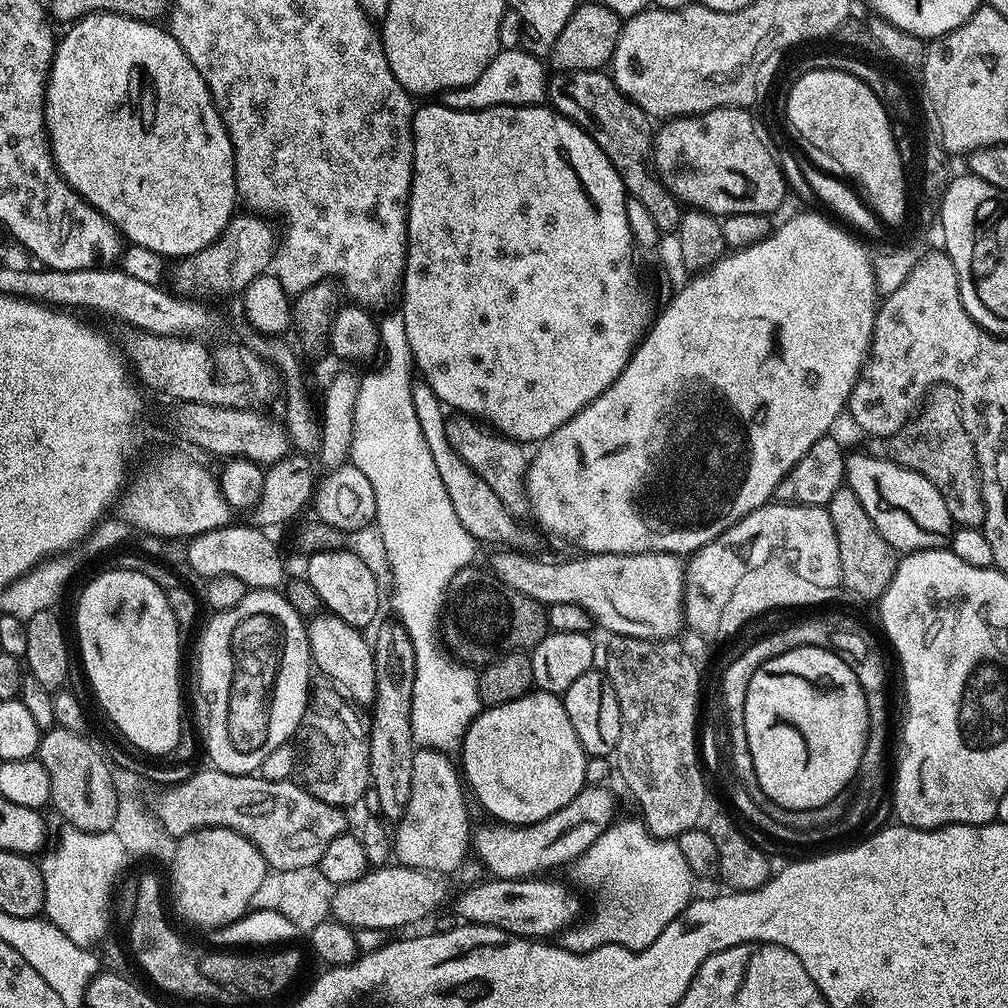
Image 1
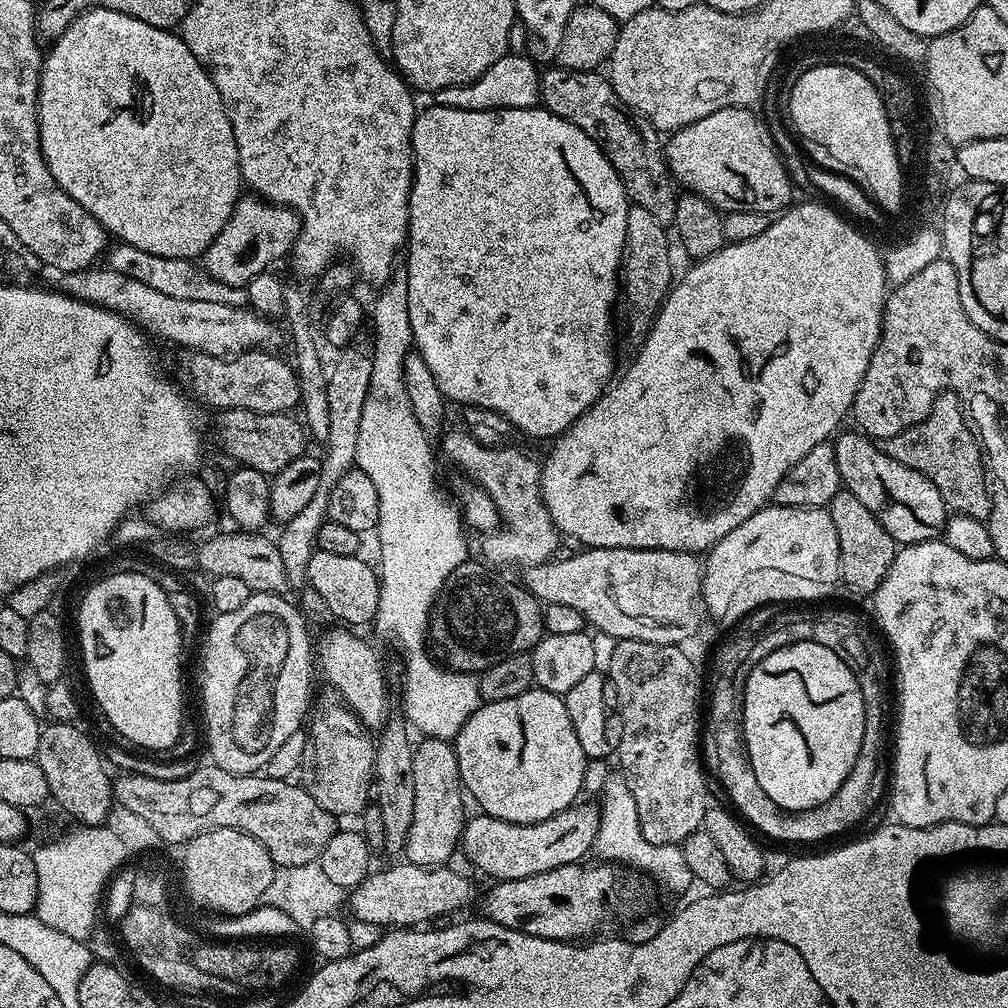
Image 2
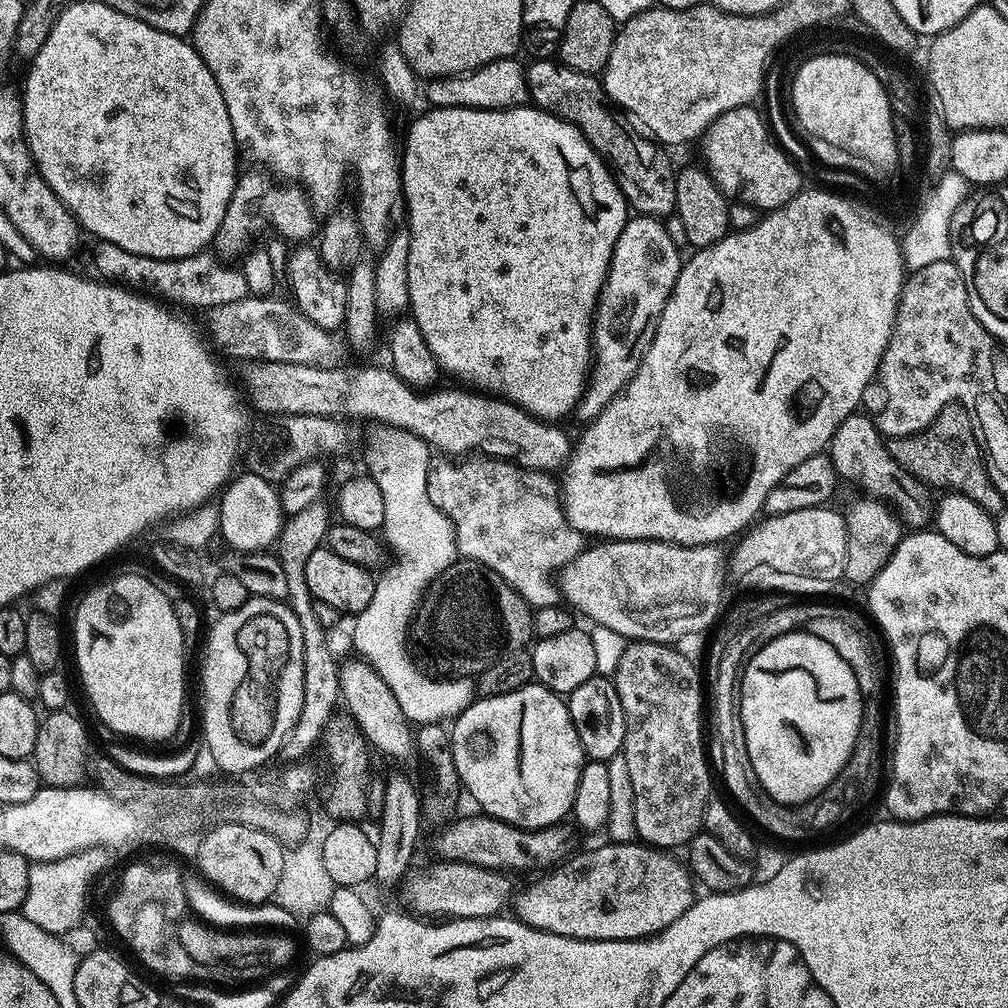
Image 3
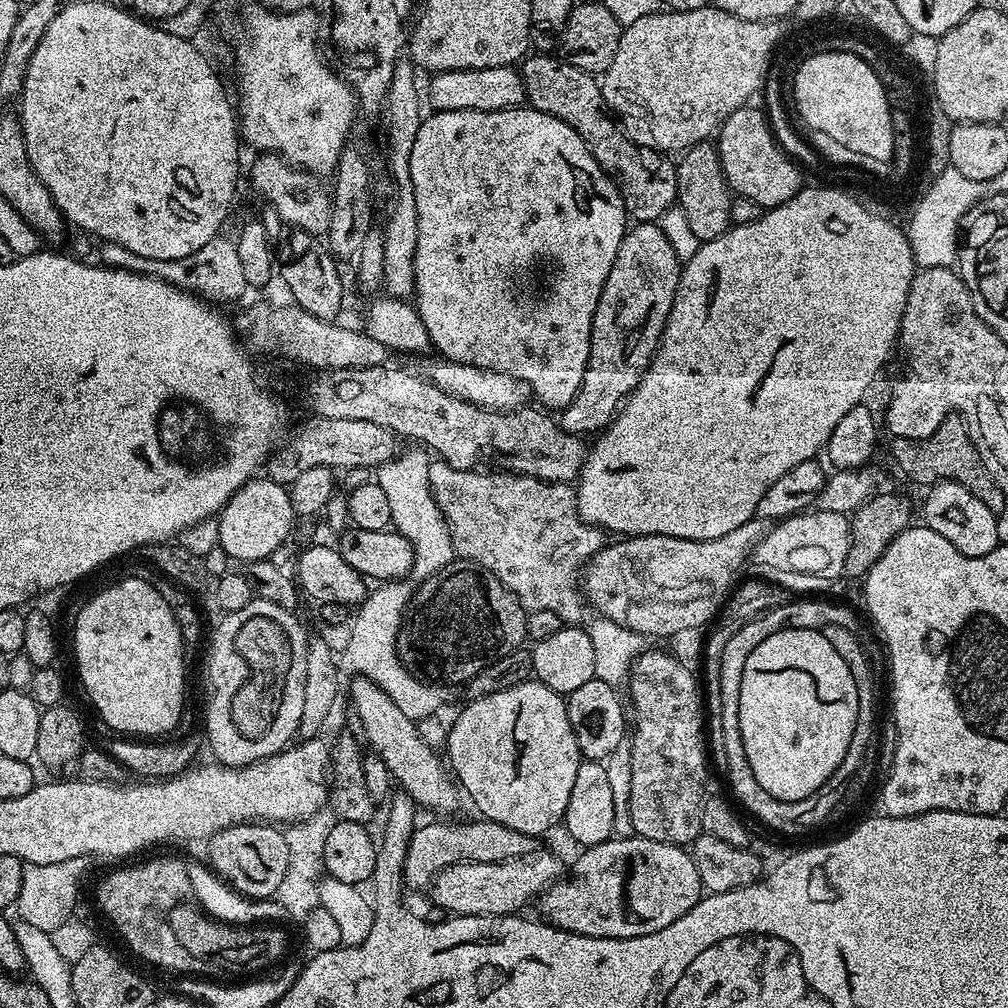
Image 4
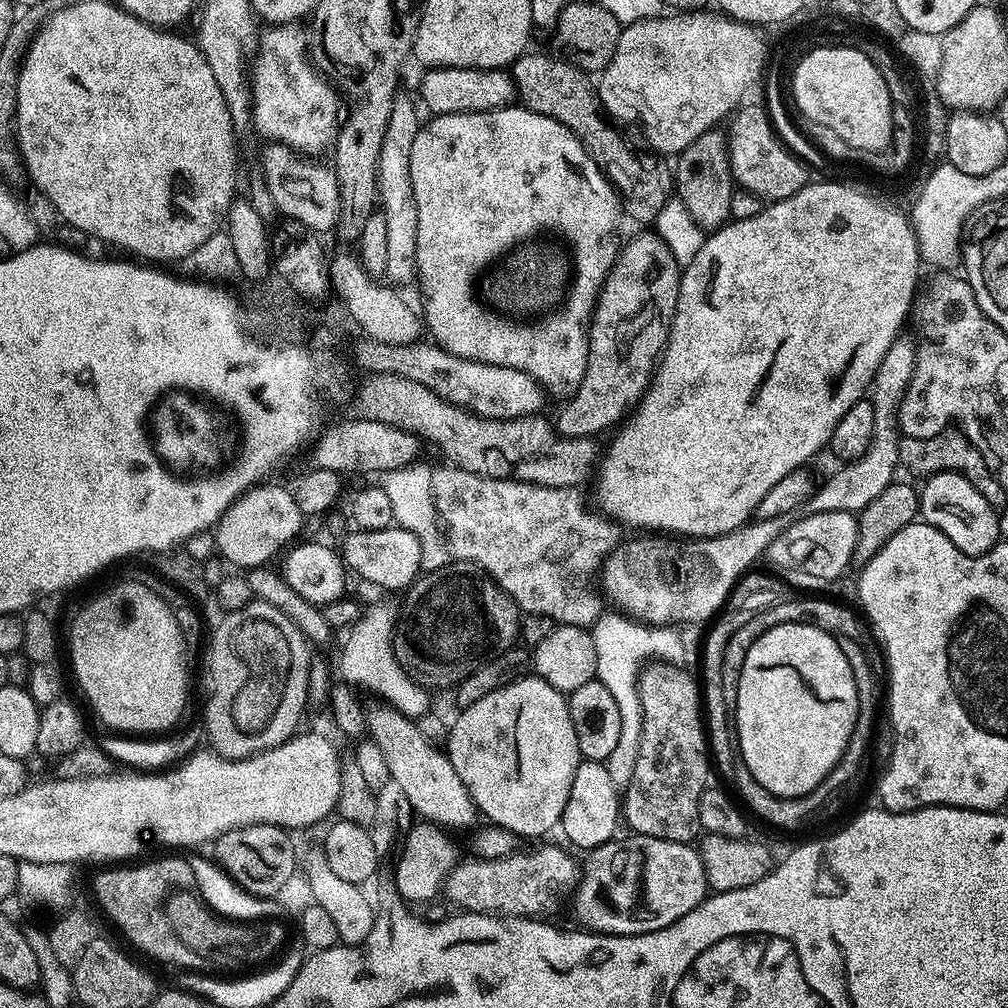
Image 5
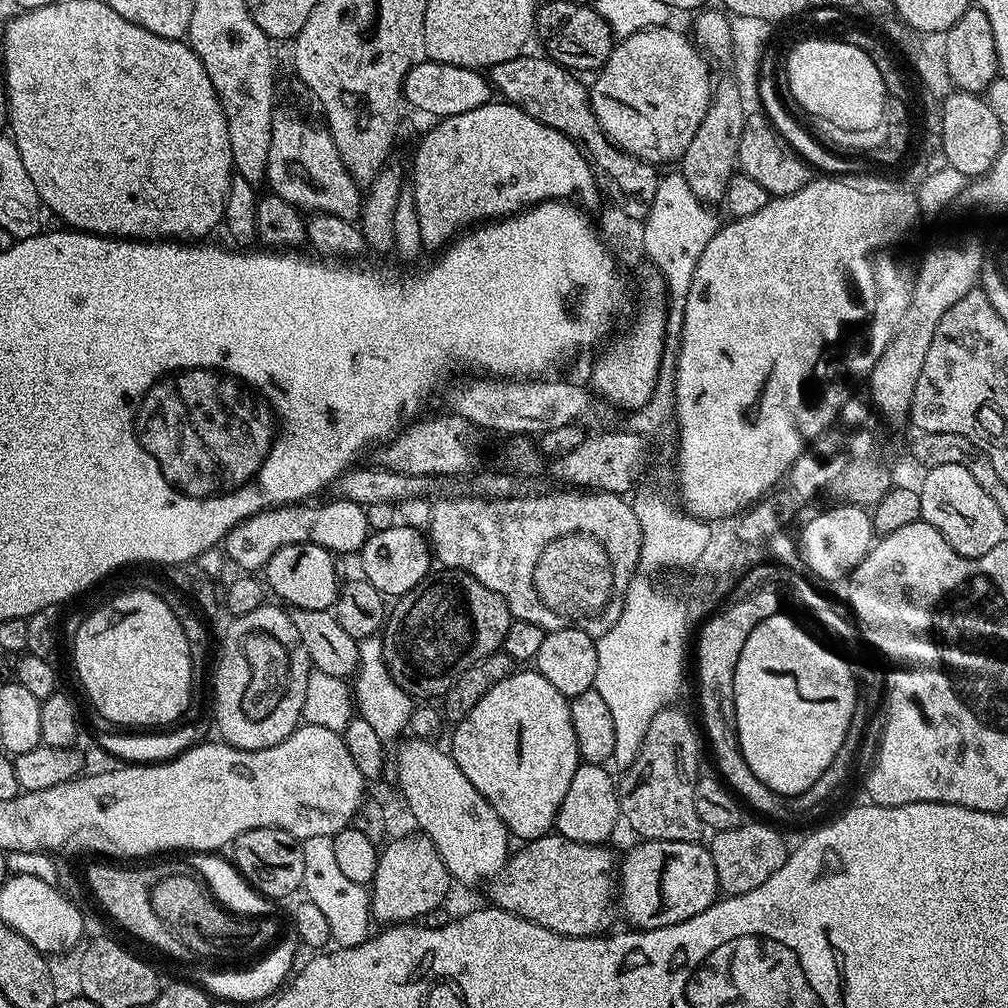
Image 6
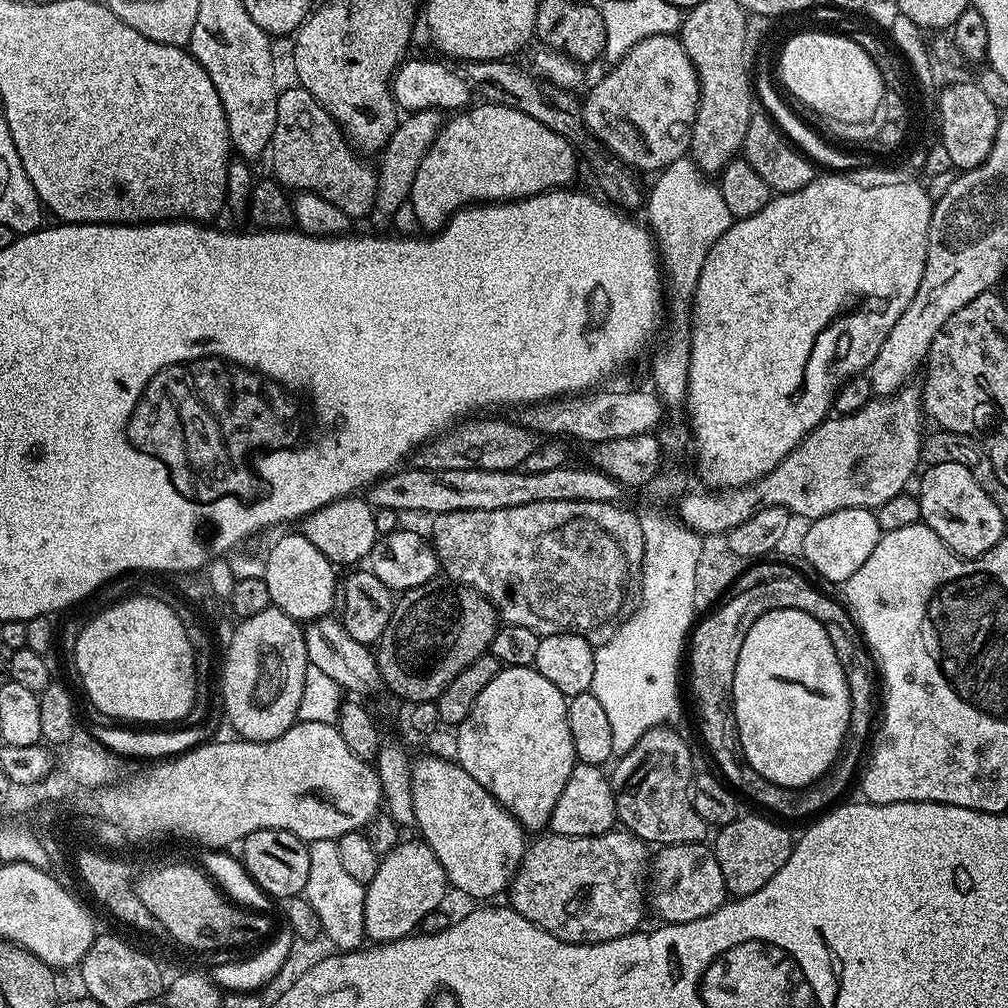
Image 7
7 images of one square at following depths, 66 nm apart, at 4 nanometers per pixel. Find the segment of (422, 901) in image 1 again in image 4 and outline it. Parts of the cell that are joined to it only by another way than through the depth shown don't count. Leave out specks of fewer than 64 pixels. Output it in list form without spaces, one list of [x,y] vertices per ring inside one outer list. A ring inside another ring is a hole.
[[[537,850],[523,860],[452,864],[443,868],[430,885],[432,904],[444,907],[458,916],[510,916],[519,913],[540,893],[561,879],[560,860],[548,852]]]

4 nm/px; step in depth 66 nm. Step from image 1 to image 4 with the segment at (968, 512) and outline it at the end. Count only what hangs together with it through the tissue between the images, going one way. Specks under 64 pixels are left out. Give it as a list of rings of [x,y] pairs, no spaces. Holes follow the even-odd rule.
[[[949,418],[943,420],[926,438],[902,438],[895,437],[891,441],[892,456],[896,459],[896,464],[912,480],[917,480],[923,486],[931,486],[940,483],[942,480],[953,480],[955,484],[966,486],[974,498],[982,498],[990,510],[999,514],[1006,507],[1006,498],[1002,490],[992,481],[992,475],[986,470],[974,442],[968,436],[967,427],[960,418]]]

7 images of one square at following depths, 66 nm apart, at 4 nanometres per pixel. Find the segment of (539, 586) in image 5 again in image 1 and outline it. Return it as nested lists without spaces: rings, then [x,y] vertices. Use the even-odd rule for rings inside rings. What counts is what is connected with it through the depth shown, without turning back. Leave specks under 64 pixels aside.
[[[453,411],[445,415],[444,421],[446,442],[450,442],[450,446],[454,446],[458,454],[462,454],[464,461],[480,475],[486,486],[490,486],[490,490],[494,490],[494,494],[498,494],[498,498],[502,498],[509,506],[515,505],[515,500],[519,496],[521,499],[526,488],[530,456],[529,453],[524,453],[527,452],[525,445],[489,430],[483,423],[477,422],[473,417],[465,416],[462,412]]]

